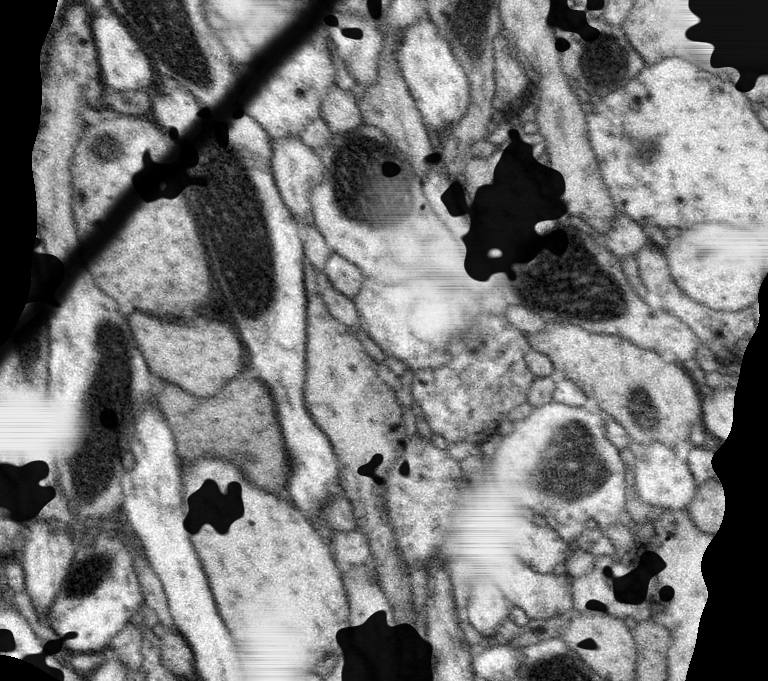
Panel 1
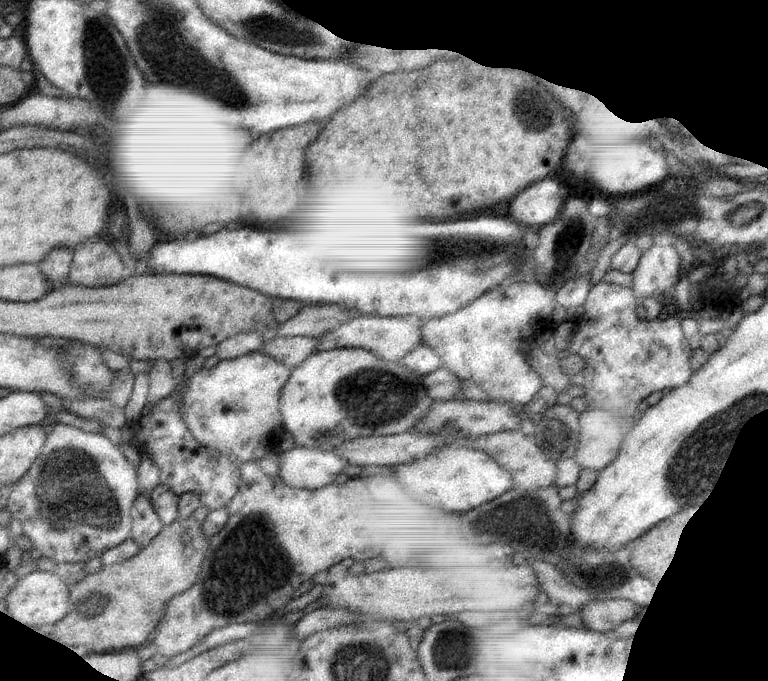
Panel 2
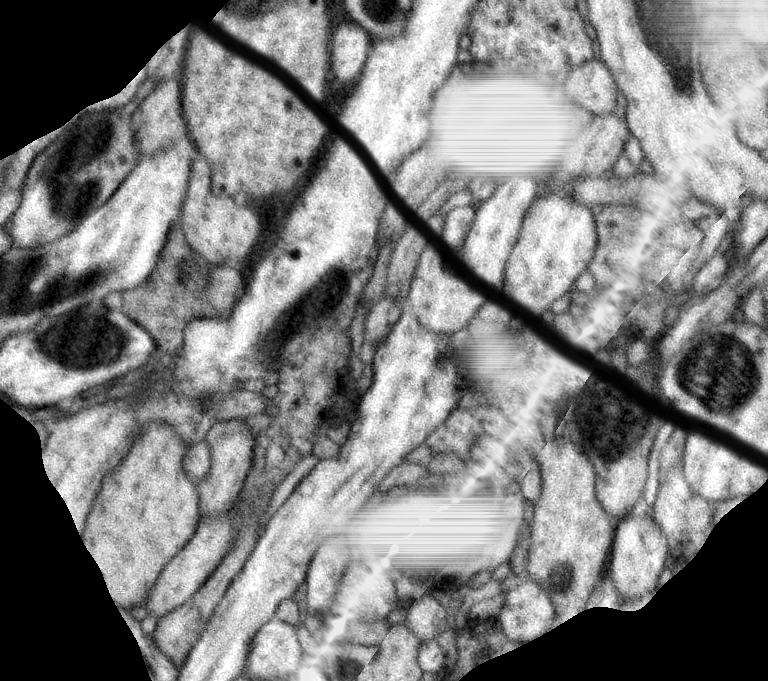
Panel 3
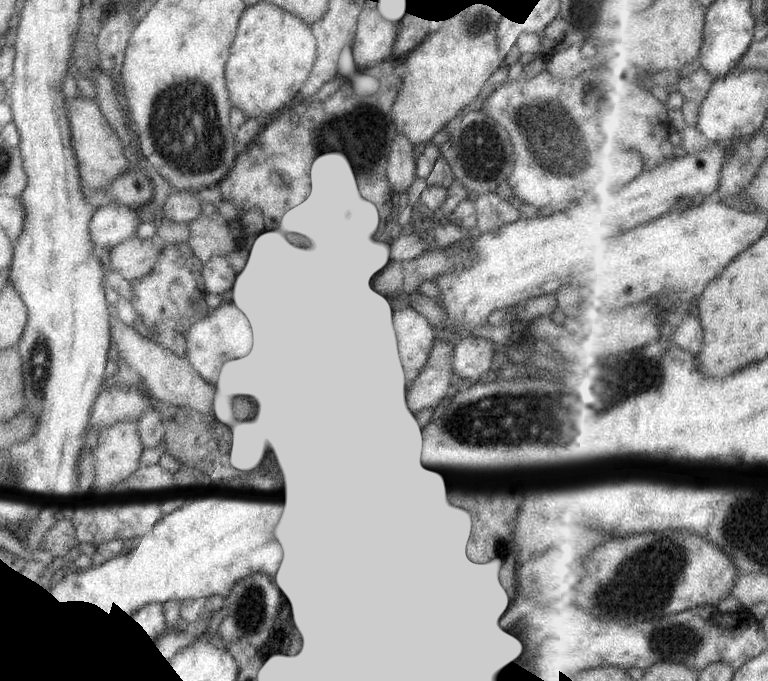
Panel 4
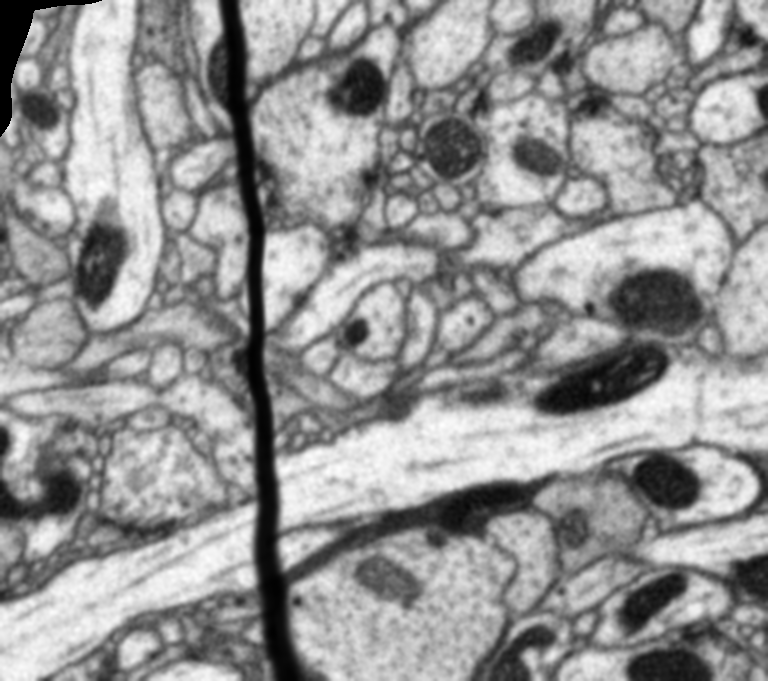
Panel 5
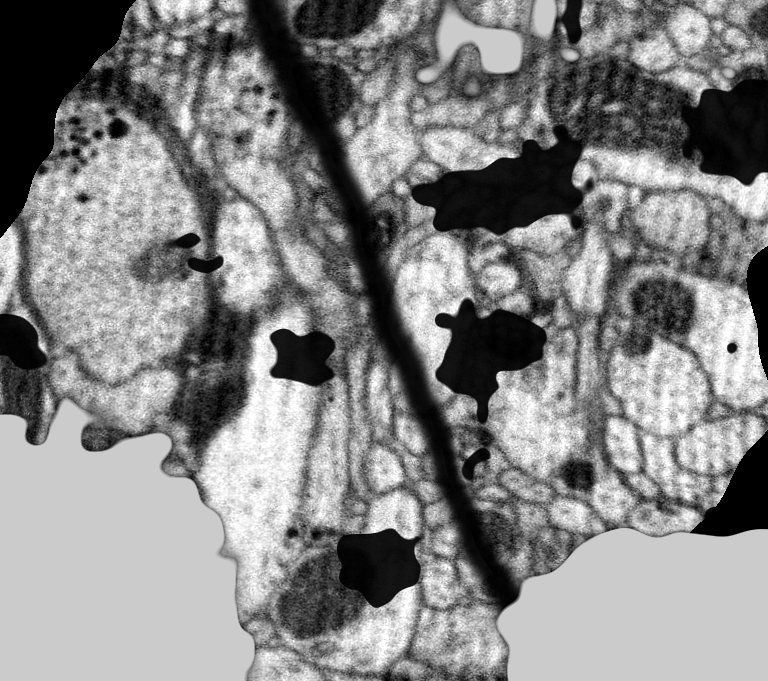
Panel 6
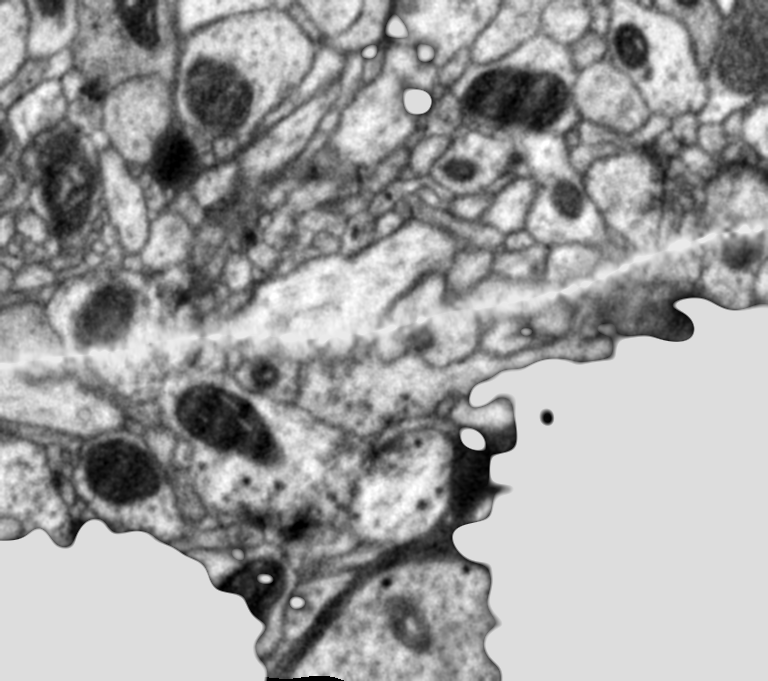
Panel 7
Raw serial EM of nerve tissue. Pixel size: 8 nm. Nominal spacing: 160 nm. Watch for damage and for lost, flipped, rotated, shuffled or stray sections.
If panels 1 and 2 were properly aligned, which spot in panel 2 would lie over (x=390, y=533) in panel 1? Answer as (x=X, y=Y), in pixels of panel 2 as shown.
(x=58, y=326)

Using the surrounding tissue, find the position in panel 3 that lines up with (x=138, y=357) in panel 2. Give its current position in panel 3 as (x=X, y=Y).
(x=337, y=438)

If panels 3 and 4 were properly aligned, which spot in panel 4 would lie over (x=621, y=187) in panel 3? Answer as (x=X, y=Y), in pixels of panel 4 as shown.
(x=131, y=357)

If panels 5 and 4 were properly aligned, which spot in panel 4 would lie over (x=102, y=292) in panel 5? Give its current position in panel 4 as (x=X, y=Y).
(x=57, y=337)

